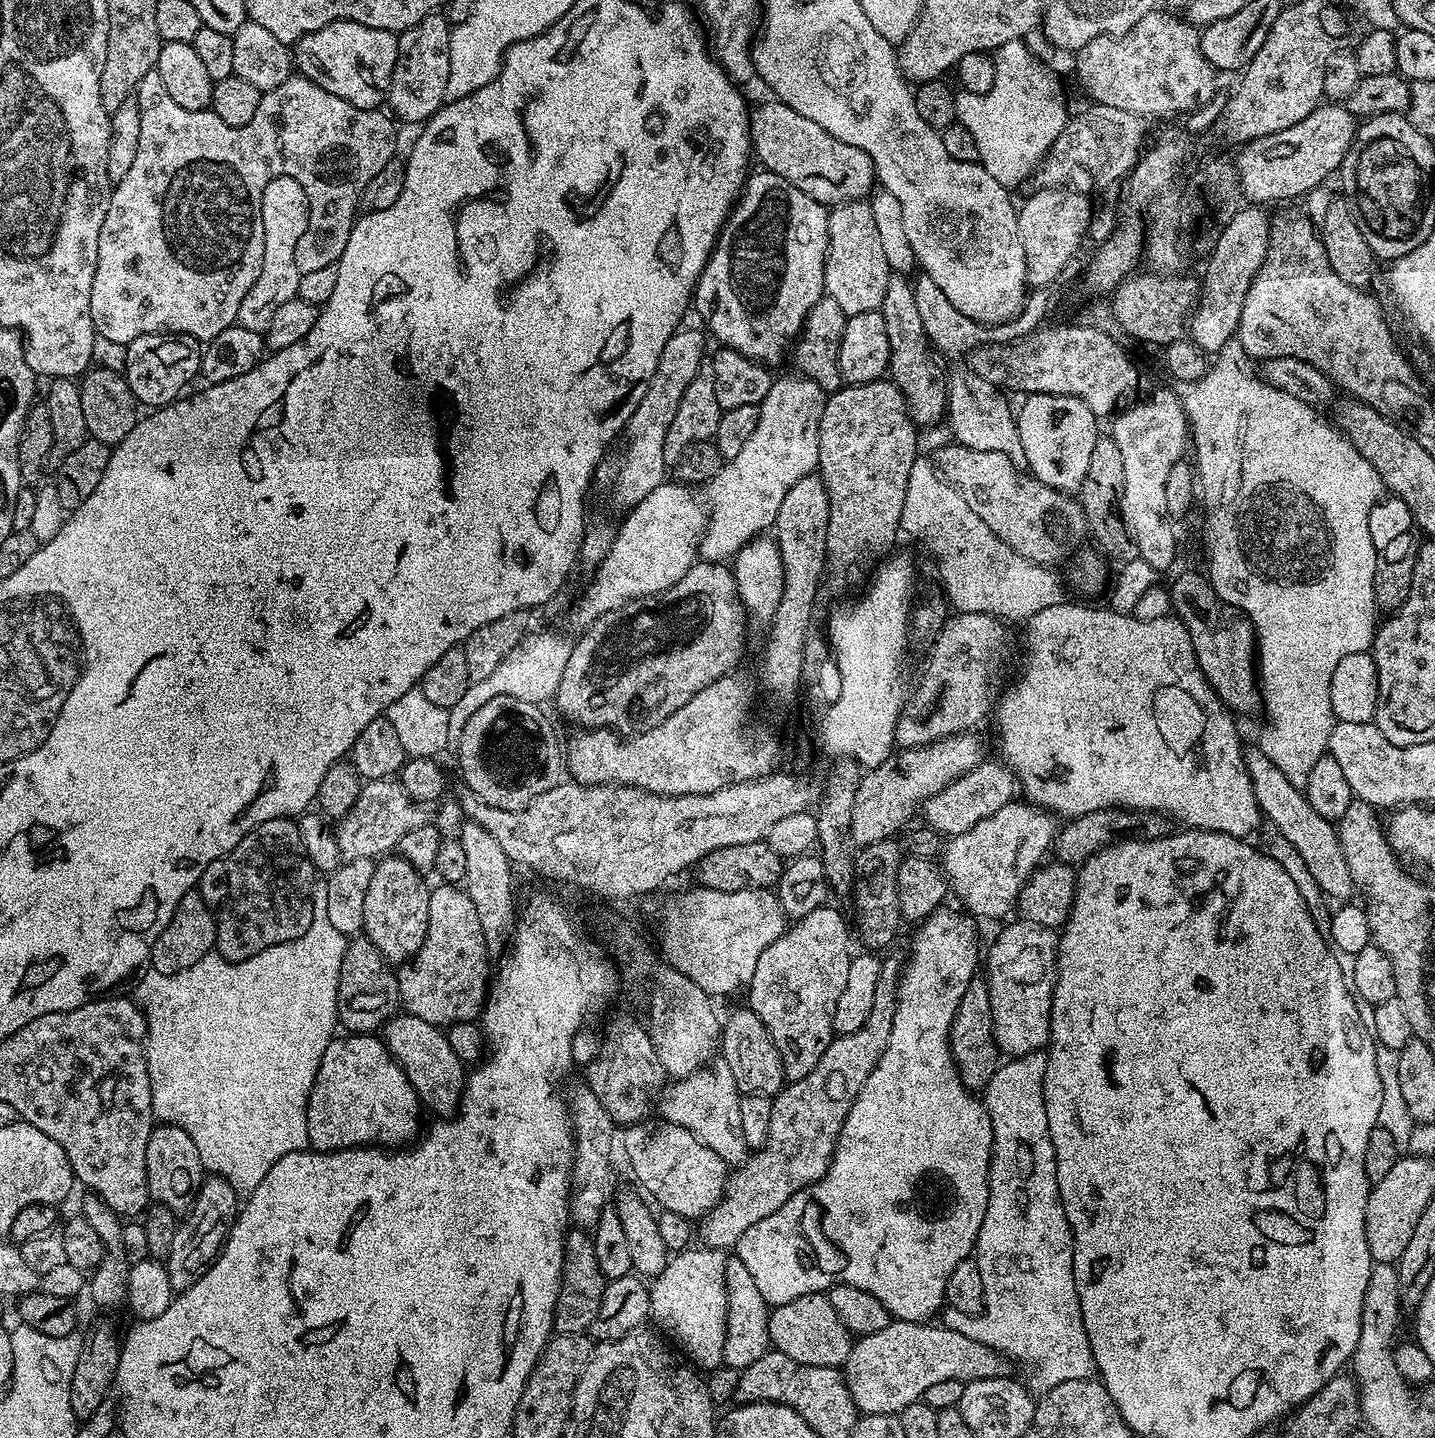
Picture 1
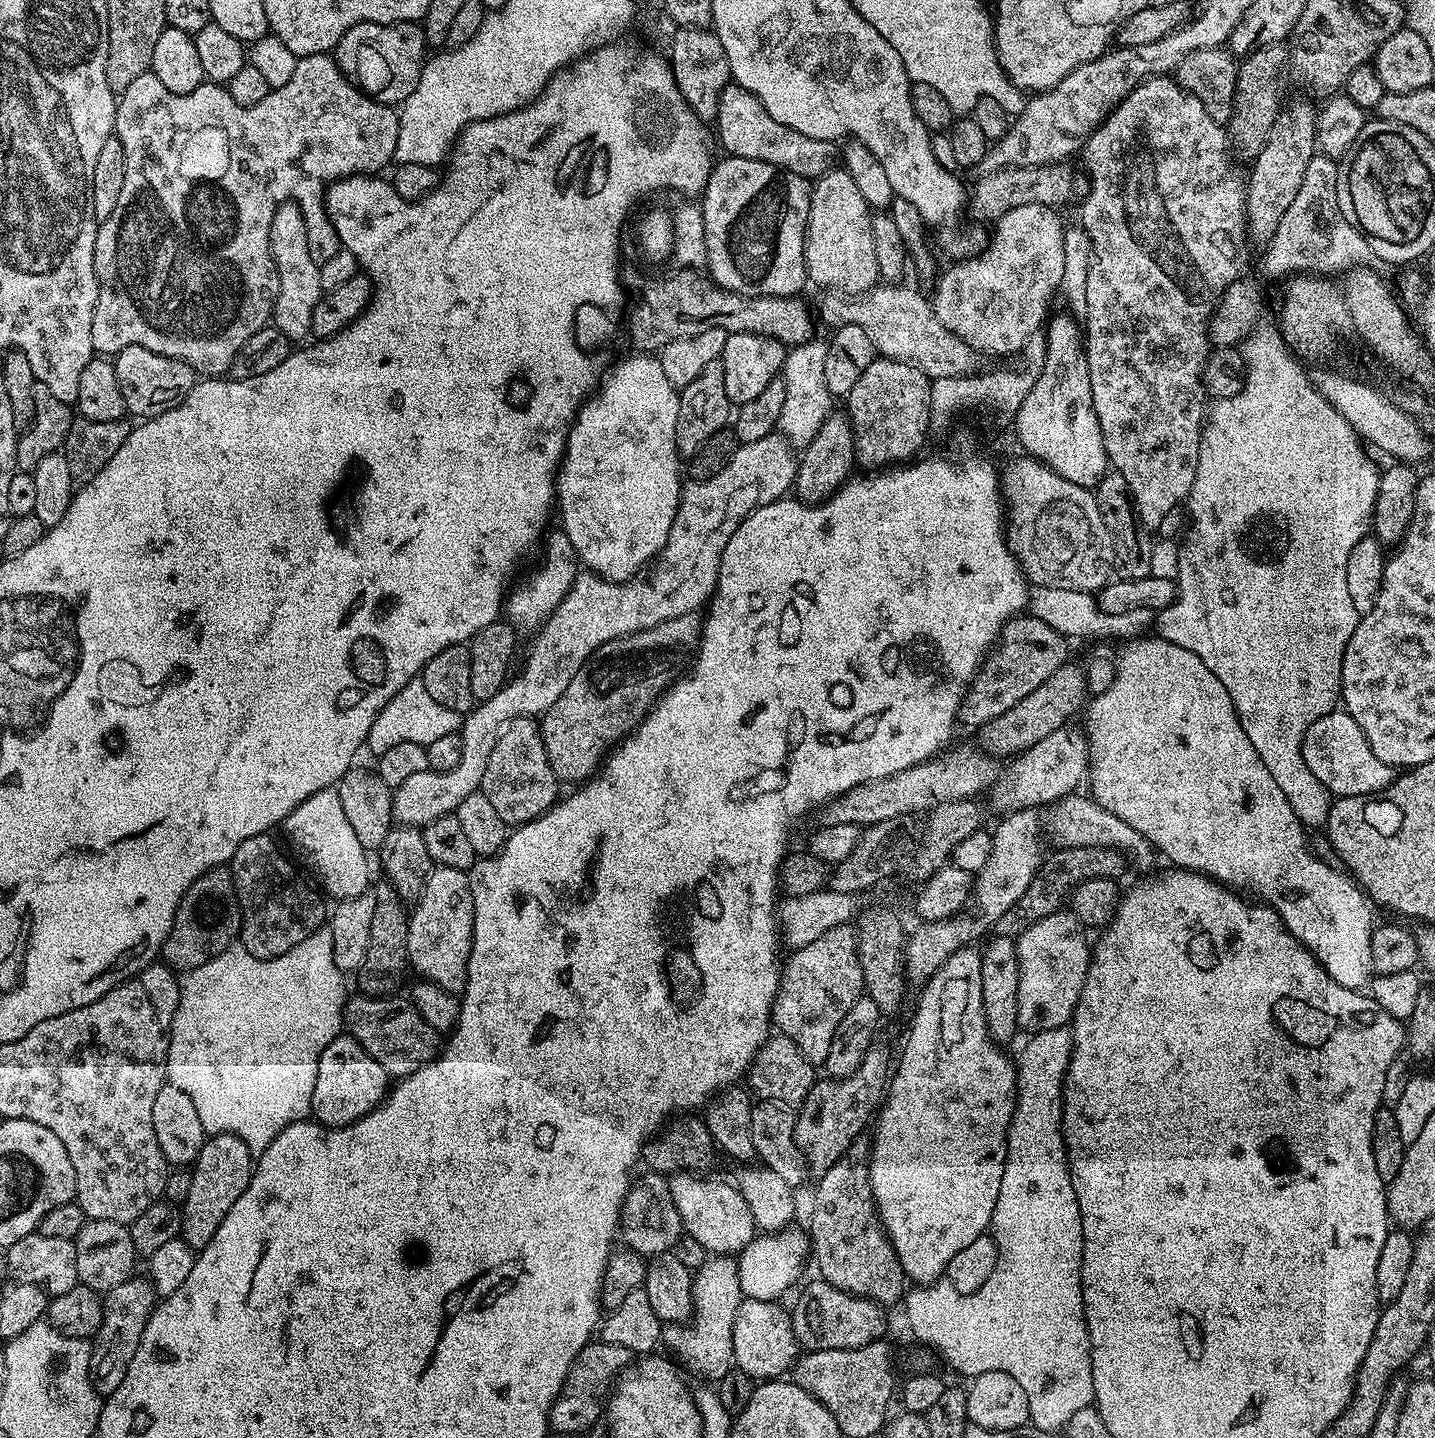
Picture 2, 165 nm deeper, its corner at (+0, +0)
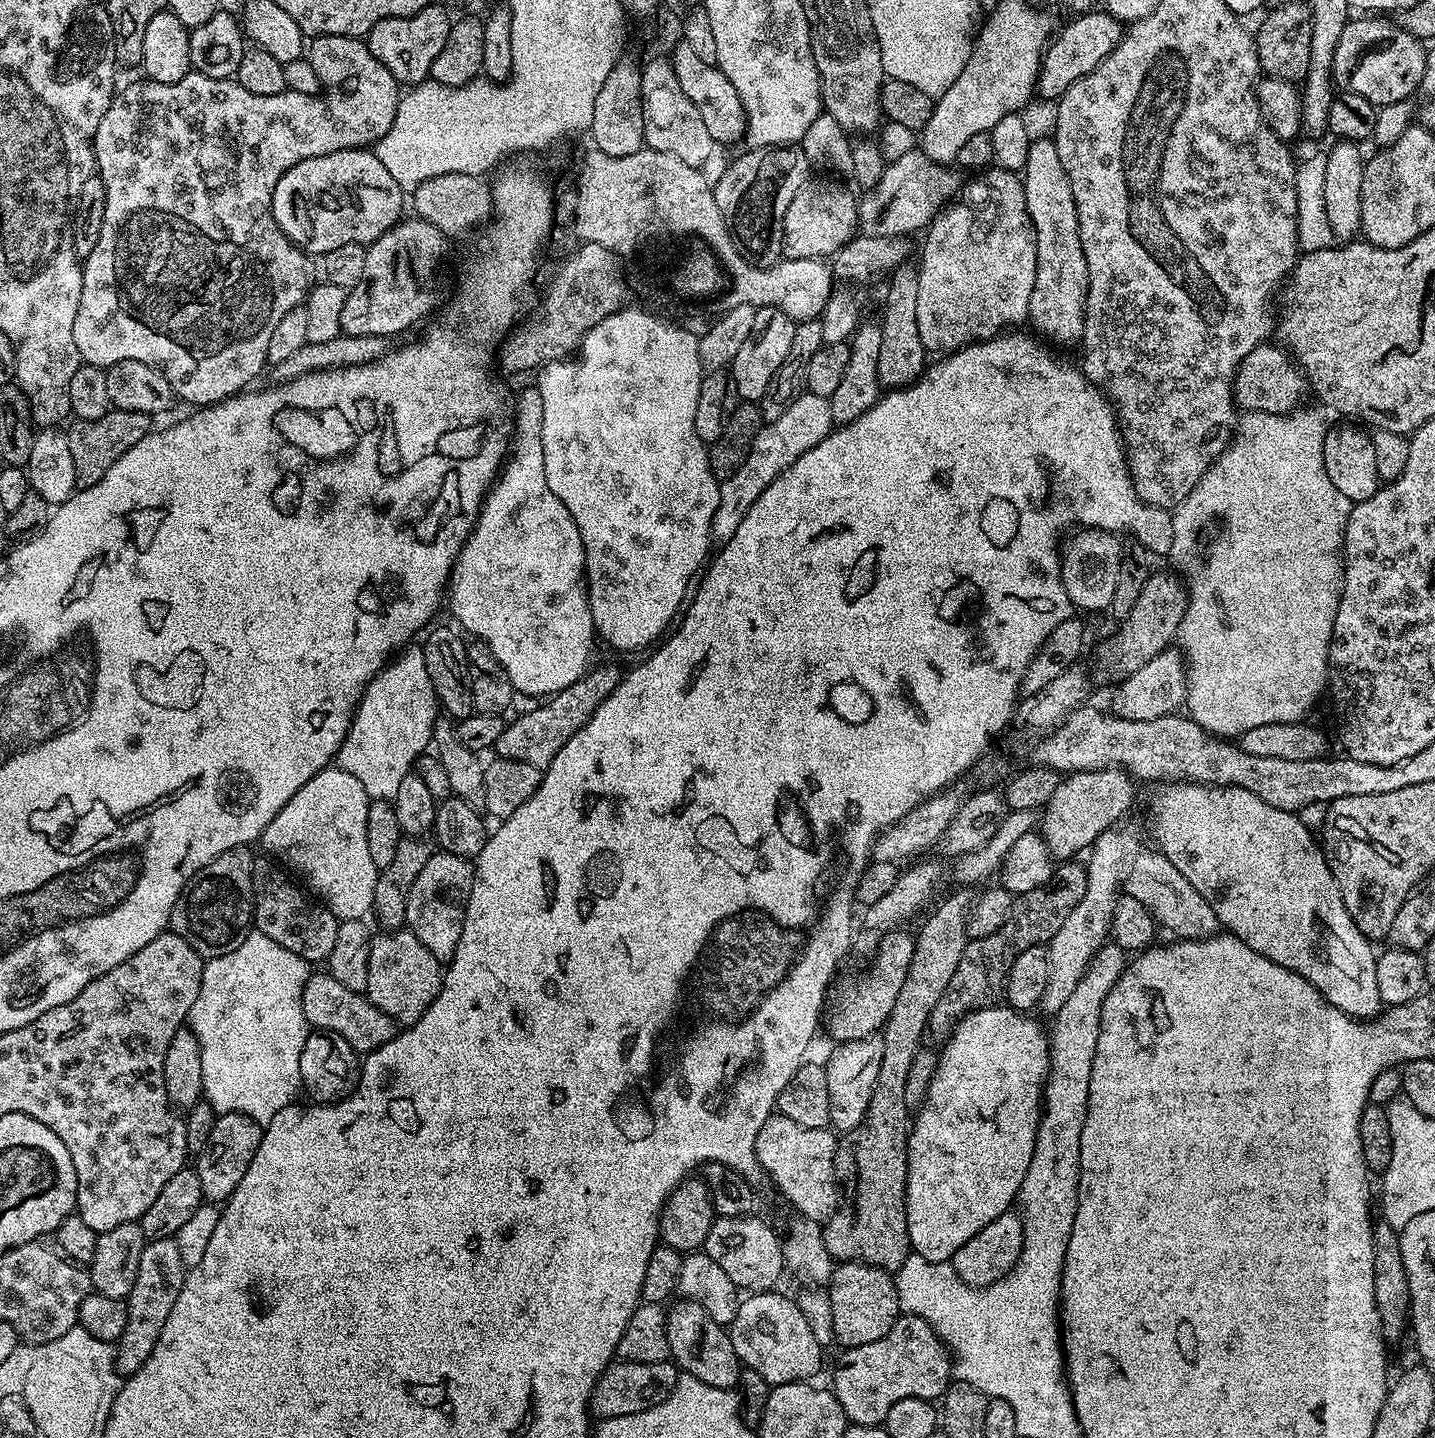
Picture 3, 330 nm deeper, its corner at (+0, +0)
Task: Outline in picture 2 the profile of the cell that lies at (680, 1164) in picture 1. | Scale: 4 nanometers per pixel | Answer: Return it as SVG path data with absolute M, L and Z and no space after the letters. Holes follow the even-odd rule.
M678 1172L669 1179L670 1198L678 1206L684 1231L704 1247L705 1253L735 1257L747 1244L756 1239L758 1229L735 1183L723 1184L720 1180L707 1180L704 1174Z

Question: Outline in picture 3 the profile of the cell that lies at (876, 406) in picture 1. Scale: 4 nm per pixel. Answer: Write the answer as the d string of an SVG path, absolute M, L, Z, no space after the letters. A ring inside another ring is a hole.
M905 262L890 274L892 285L884 296L884 320L880 324L882 330L882 346L878 354L878 378L885 389L895 390L906 384L913 384L926 371L926 353L922 346L922 338L918 338L918 274L919 267L915 263Z

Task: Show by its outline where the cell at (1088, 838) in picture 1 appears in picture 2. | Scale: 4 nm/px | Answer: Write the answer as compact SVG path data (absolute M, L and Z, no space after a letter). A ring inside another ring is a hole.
M1074 846L1073 848L1061 848L1053 851L1041 864L1036 876L1026 886L1026 894L1002 914L1002 918L994 926L995 931L1002 936L1017 937L1027 930L1032 924L1037 924L1042 918L1061 911L1066 901L1071 897L1072 891L1082 882L1087 880L1110 880L1119 877L1119 872L1126 865L1125 857L1121 856L1115 848L1103 848L1102 846Z

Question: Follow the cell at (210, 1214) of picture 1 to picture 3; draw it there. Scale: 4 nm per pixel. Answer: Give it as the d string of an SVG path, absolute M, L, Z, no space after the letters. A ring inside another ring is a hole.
M226 1112L217 1115L214 1130L210 1130L210 1142L206 1142L206 1150L198 1154L198 1162L194 1167L198 1178L202 1178L202 1194L205 1201L217 1206L223 1205L236 1192L238 1182L242 1182L242 1174L254 1162L254 1154L258 1154L258 1142L262 1142L264 1128L254 1118L237 1112Z

